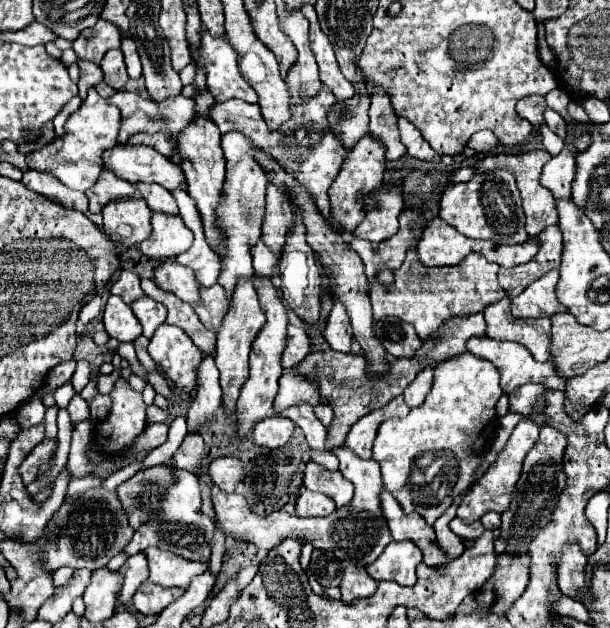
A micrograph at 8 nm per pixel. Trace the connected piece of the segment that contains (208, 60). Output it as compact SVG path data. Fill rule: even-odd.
M204 31L202 47L194 61L206 69L208 91L218 103L234 97L248 103L258 101L252 87L244 81L244 77L238 71L238 55L234 49L230 49L226 35L216 39L208 31Z

